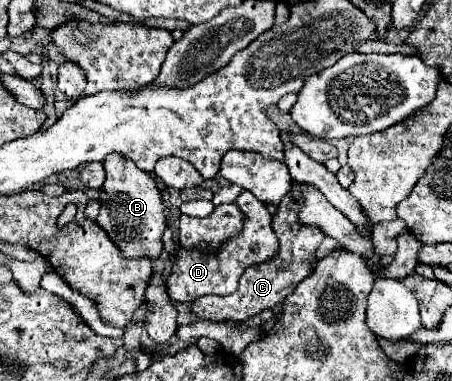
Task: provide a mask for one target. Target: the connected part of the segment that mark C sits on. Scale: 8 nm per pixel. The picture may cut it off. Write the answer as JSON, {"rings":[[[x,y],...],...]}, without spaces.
{"rings":[[[294,182],[290,194],[284,196],[284,200],[278,206],[278,214],[272,220],[272,228],[280,240],[280,254],[264,264],[248,268],[242,274],[240,286],[234,294],[230,294],[230,296],[206,295],[202,298],[196,298],[196,302],[192,302],[192,312],[200,320],[220,318],[220,320],[244,322],[244,320],[256,316],[258,312],[262,312],[266,308],[274,308],[276,304],[280,304],[288,294],[292,294],[296,284],[312,272],[310,264],[314,260],[314,252],[318,250],[324,234],[312,226],[302,226],[298,222],[298,206],[300,206],[300,186]]]}

